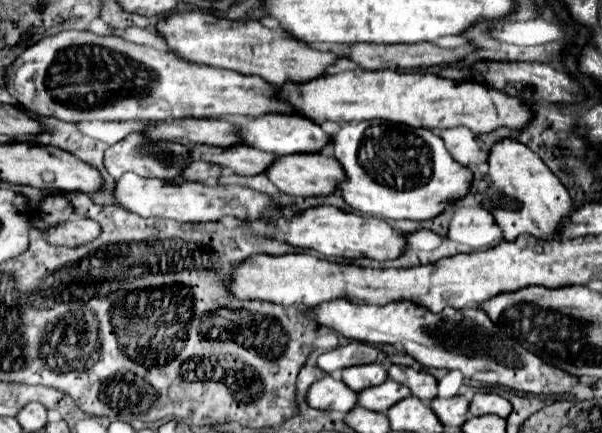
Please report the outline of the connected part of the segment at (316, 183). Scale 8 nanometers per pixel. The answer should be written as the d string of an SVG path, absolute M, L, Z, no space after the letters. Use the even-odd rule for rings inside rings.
M329 152L281 156L265 170L265 174L289 196L331 194L335 192L337 178L345 178Z

